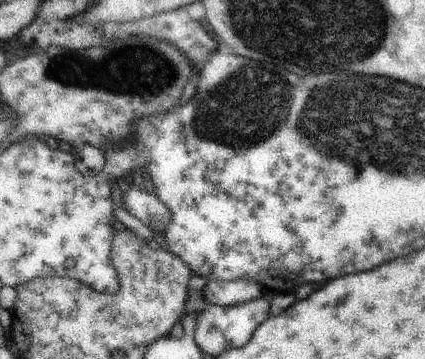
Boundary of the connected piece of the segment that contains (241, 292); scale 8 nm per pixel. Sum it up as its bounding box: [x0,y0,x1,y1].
[203,278,264,308]

